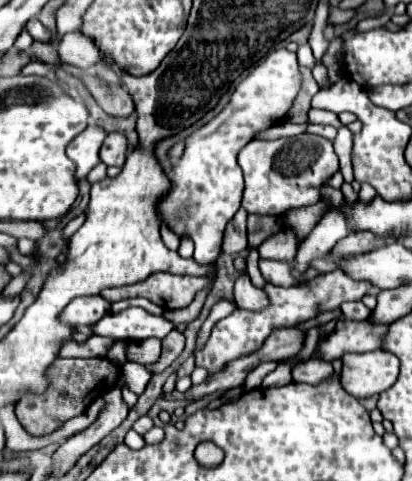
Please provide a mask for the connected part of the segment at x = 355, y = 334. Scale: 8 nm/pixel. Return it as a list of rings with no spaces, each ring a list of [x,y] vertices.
[[[341,318],[337,322],[337,328],[319,344],[321,358],[331,362],[347,352],[371,352],[379,348],[383,332],[387,332],[387,326],[375,326],[369,320],[353,322]]]

